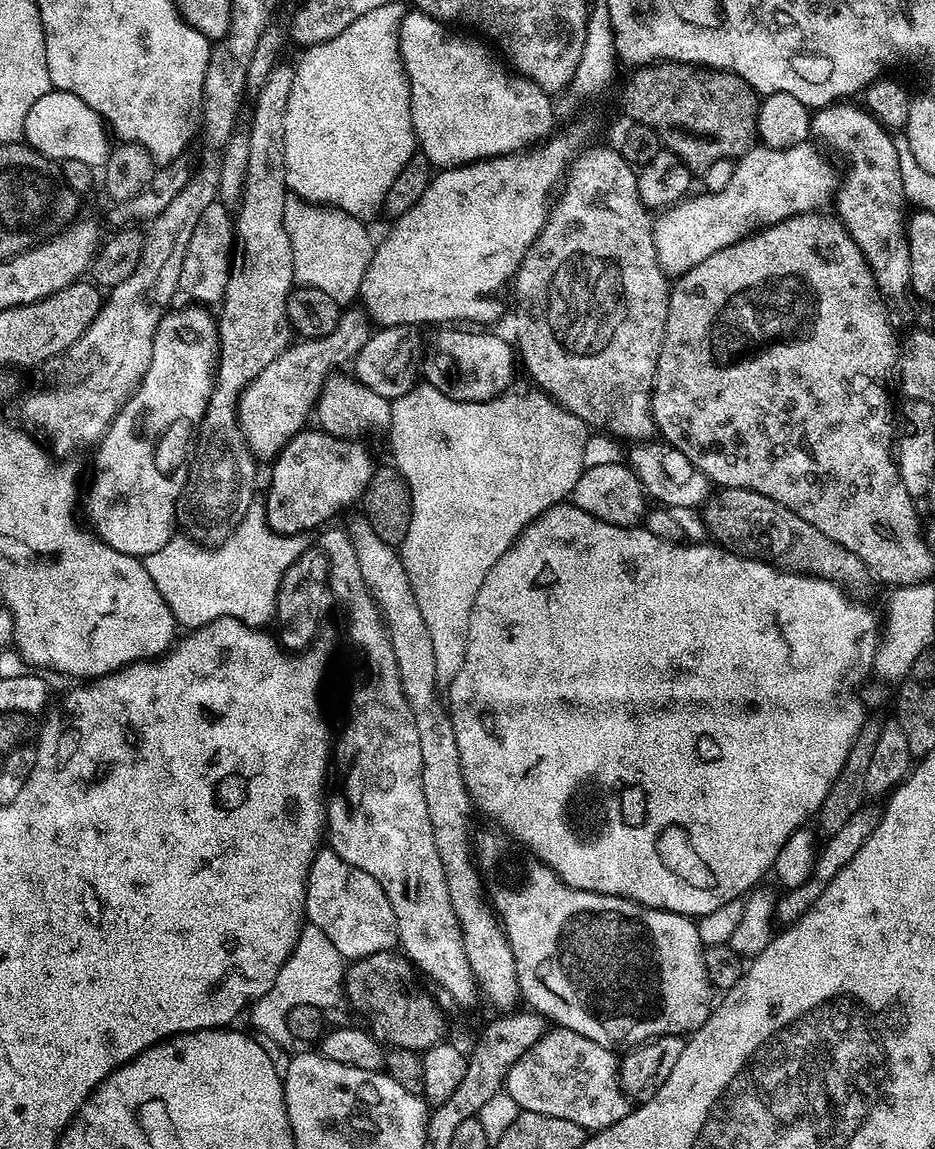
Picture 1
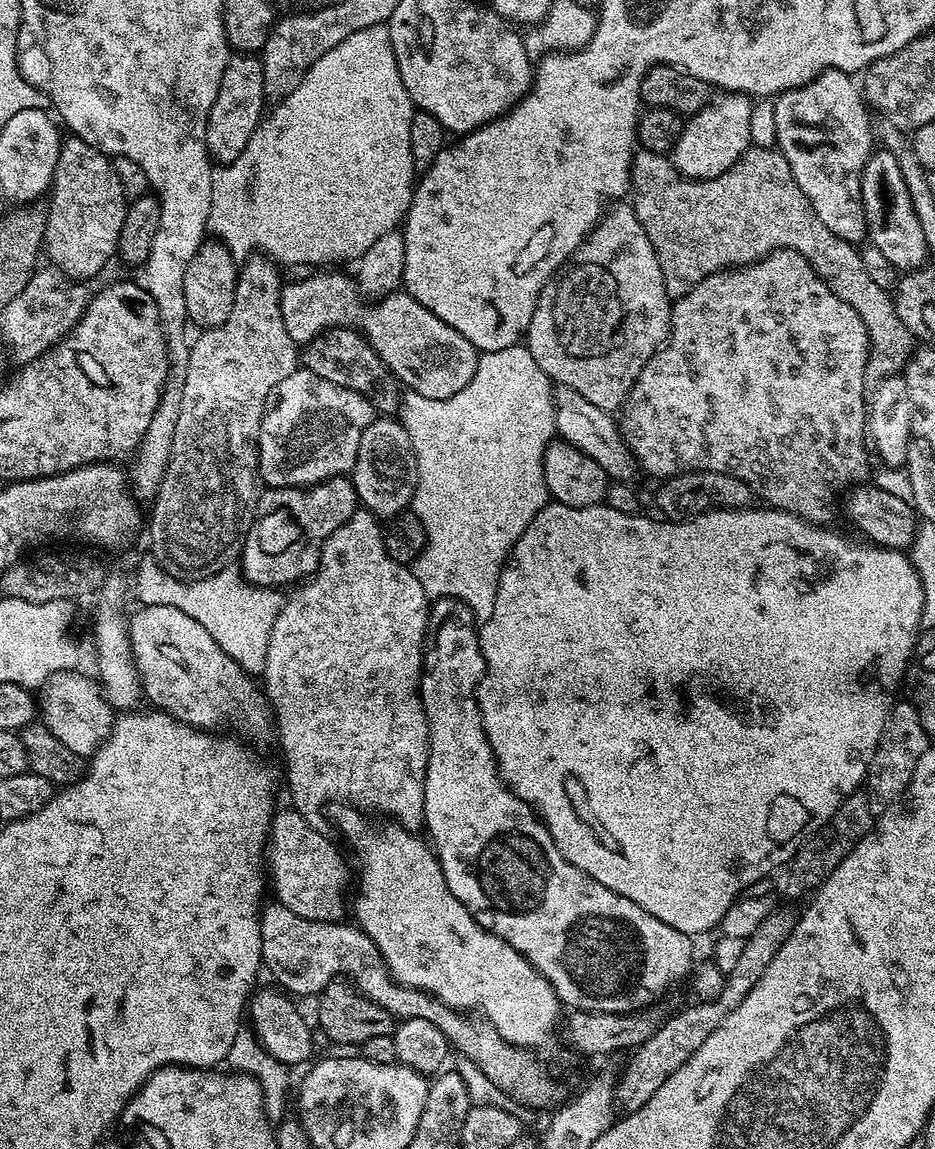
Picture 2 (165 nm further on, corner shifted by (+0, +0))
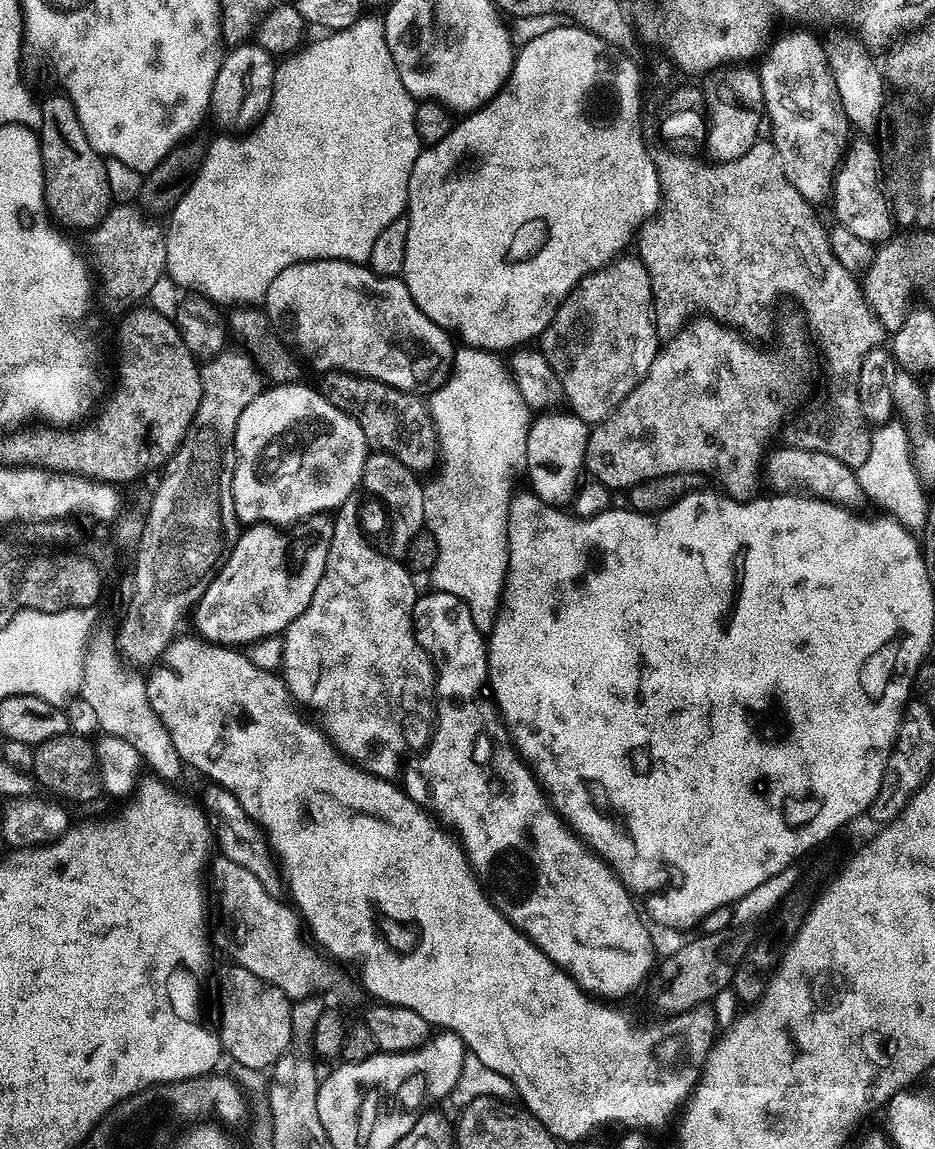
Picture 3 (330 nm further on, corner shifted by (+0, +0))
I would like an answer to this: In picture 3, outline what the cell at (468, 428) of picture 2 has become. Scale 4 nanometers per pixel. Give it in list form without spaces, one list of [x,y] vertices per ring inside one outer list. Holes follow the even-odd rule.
[[[457,347],[452,358],[450,371],[452,373],[449,374],[448,381],[426,400],[428,410],[432,413],[432,420],[436,423],[436,438],[440,442],[440,452],[442,453],[442,463],[438,468],[440,480],[428,482],[424,489],[424,528],[432,532],[437,542],[437,564],[430,571],[431,587],[438,592],[454,594],[454,598],[462,598],[462,602],[466,602],[478,630],[488,634],[492,631],[492,625],[496,623],[496,614],[502,603],[504,581],[508,575],[508,507],[514,495],[512,475],[515,474],[516,467],[521,467],[524,464],[530,409],[522,398],[515,379],[510,375],[505,361],[497,353],[486,352],[482,348]]]

